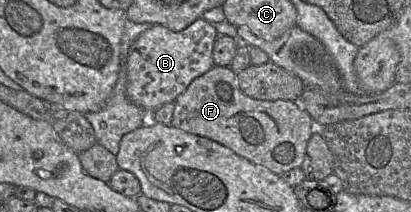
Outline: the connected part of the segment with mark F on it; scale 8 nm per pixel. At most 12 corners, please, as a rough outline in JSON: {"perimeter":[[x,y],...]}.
{"perimeter":[[214,65],[174,103],[173,127],[277,175],[317,129],[298,101],[245,95]]}

